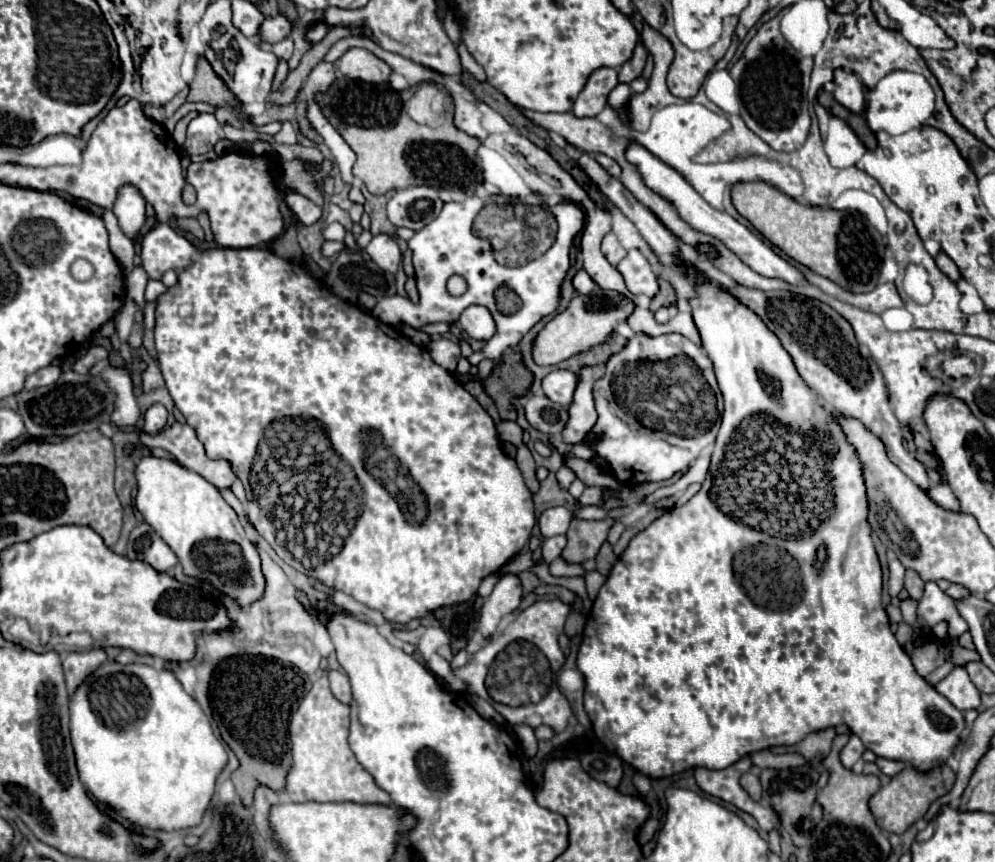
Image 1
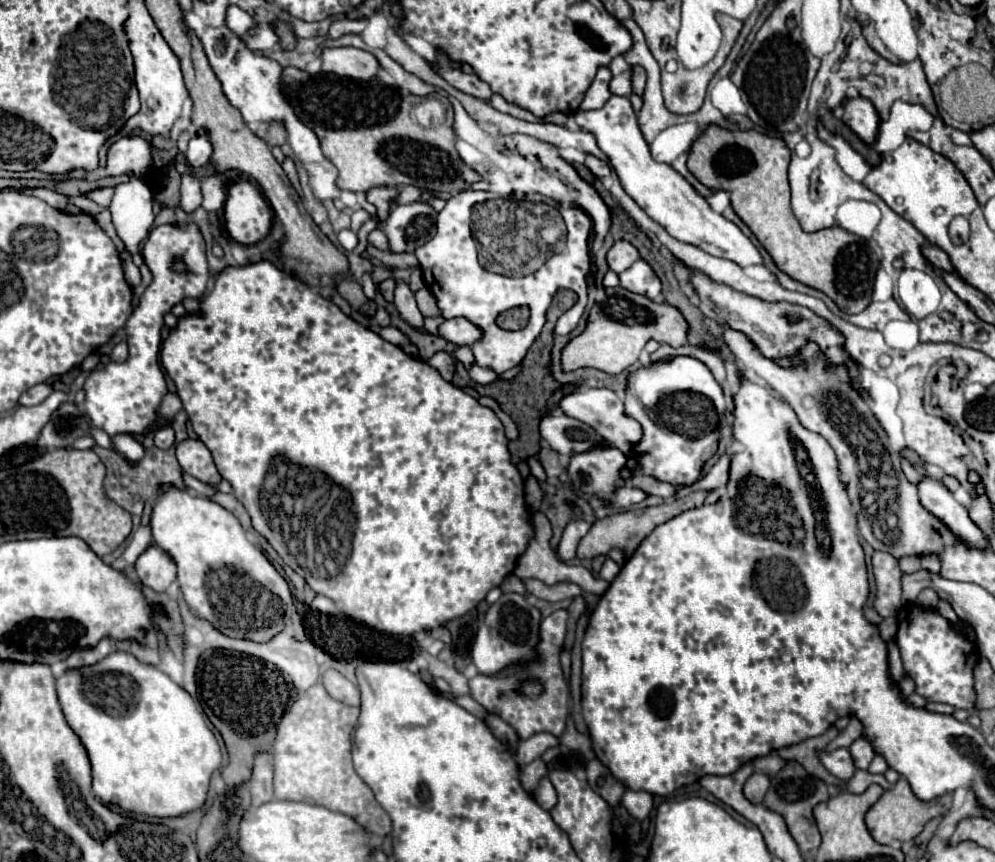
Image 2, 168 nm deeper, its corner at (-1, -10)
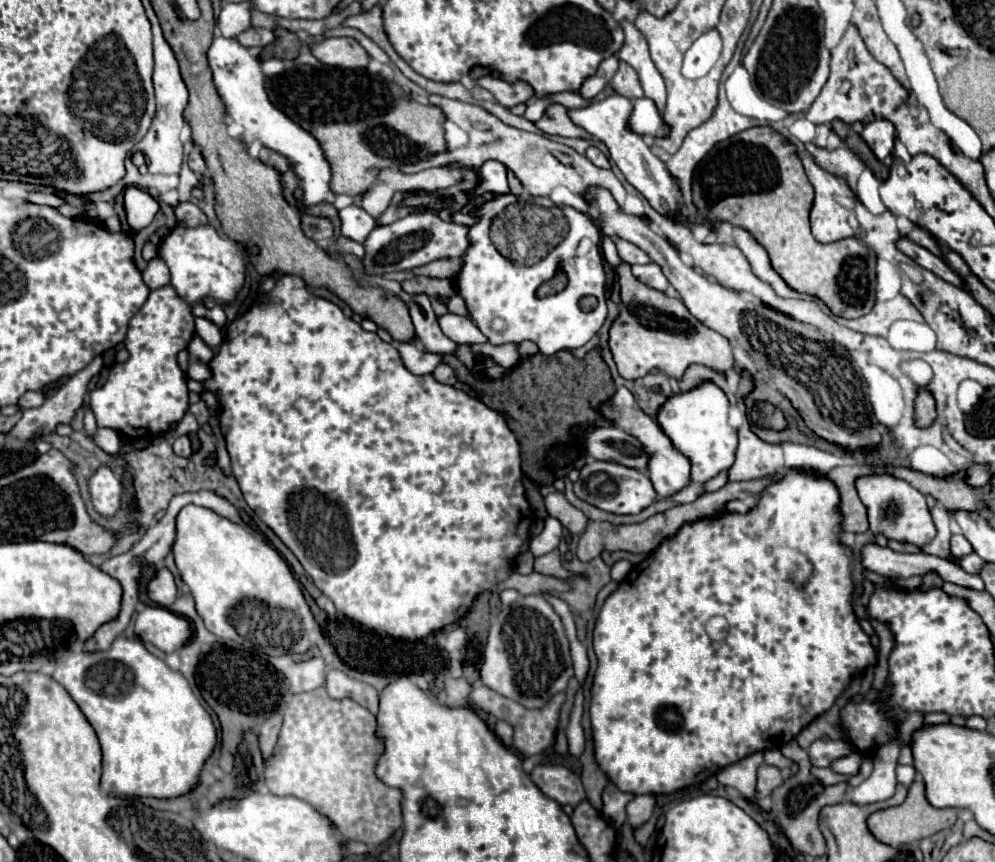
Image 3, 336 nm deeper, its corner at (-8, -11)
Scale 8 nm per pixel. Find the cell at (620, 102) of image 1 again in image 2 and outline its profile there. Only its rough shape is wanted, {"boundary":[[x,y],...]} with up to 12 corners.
{"boundary":[[629,97],[577,111],[627,195],[669,235],[739,267],[759,249],[671,165]]}

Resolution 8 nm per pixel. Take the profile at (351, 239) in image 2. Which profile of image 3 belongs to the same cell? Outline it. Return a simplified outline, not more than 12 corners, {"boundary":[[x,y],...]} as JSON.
{"boundary":[[360,206],[338,212],[342,236],[356,242],[376,226],[376,220]]}

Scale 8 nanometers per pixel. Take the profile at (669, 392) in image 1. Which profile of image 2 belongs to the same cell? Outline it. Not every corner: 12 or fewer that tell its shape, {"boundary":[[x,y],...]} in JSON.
{"boundary":[[685,355],[629,373],[625,413],[627,457],[691,485],[717,451],[719,387]]}

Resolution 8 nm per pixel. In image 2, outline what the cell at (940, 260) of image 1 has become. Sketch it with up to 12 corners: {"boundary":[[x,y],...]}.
{"boundary":[[925,245],[927,261],[945,273],[955,271],[947,253],[935,245]]}

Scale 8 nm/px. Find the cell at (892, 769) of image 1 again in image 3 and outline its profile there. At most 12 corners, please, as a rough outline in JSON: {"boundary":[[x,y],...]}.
{"boundary":[[896,766],[900,784],[910,786],[916,778],[914,766]]}

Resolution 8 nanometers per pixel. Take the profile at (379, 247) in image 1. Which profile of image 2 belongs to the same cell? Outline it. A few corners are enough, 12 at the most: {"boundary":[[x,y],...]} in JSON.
{"boundary":[[395,281],[395,307],[411,327],[423,325],[413,291]]}

